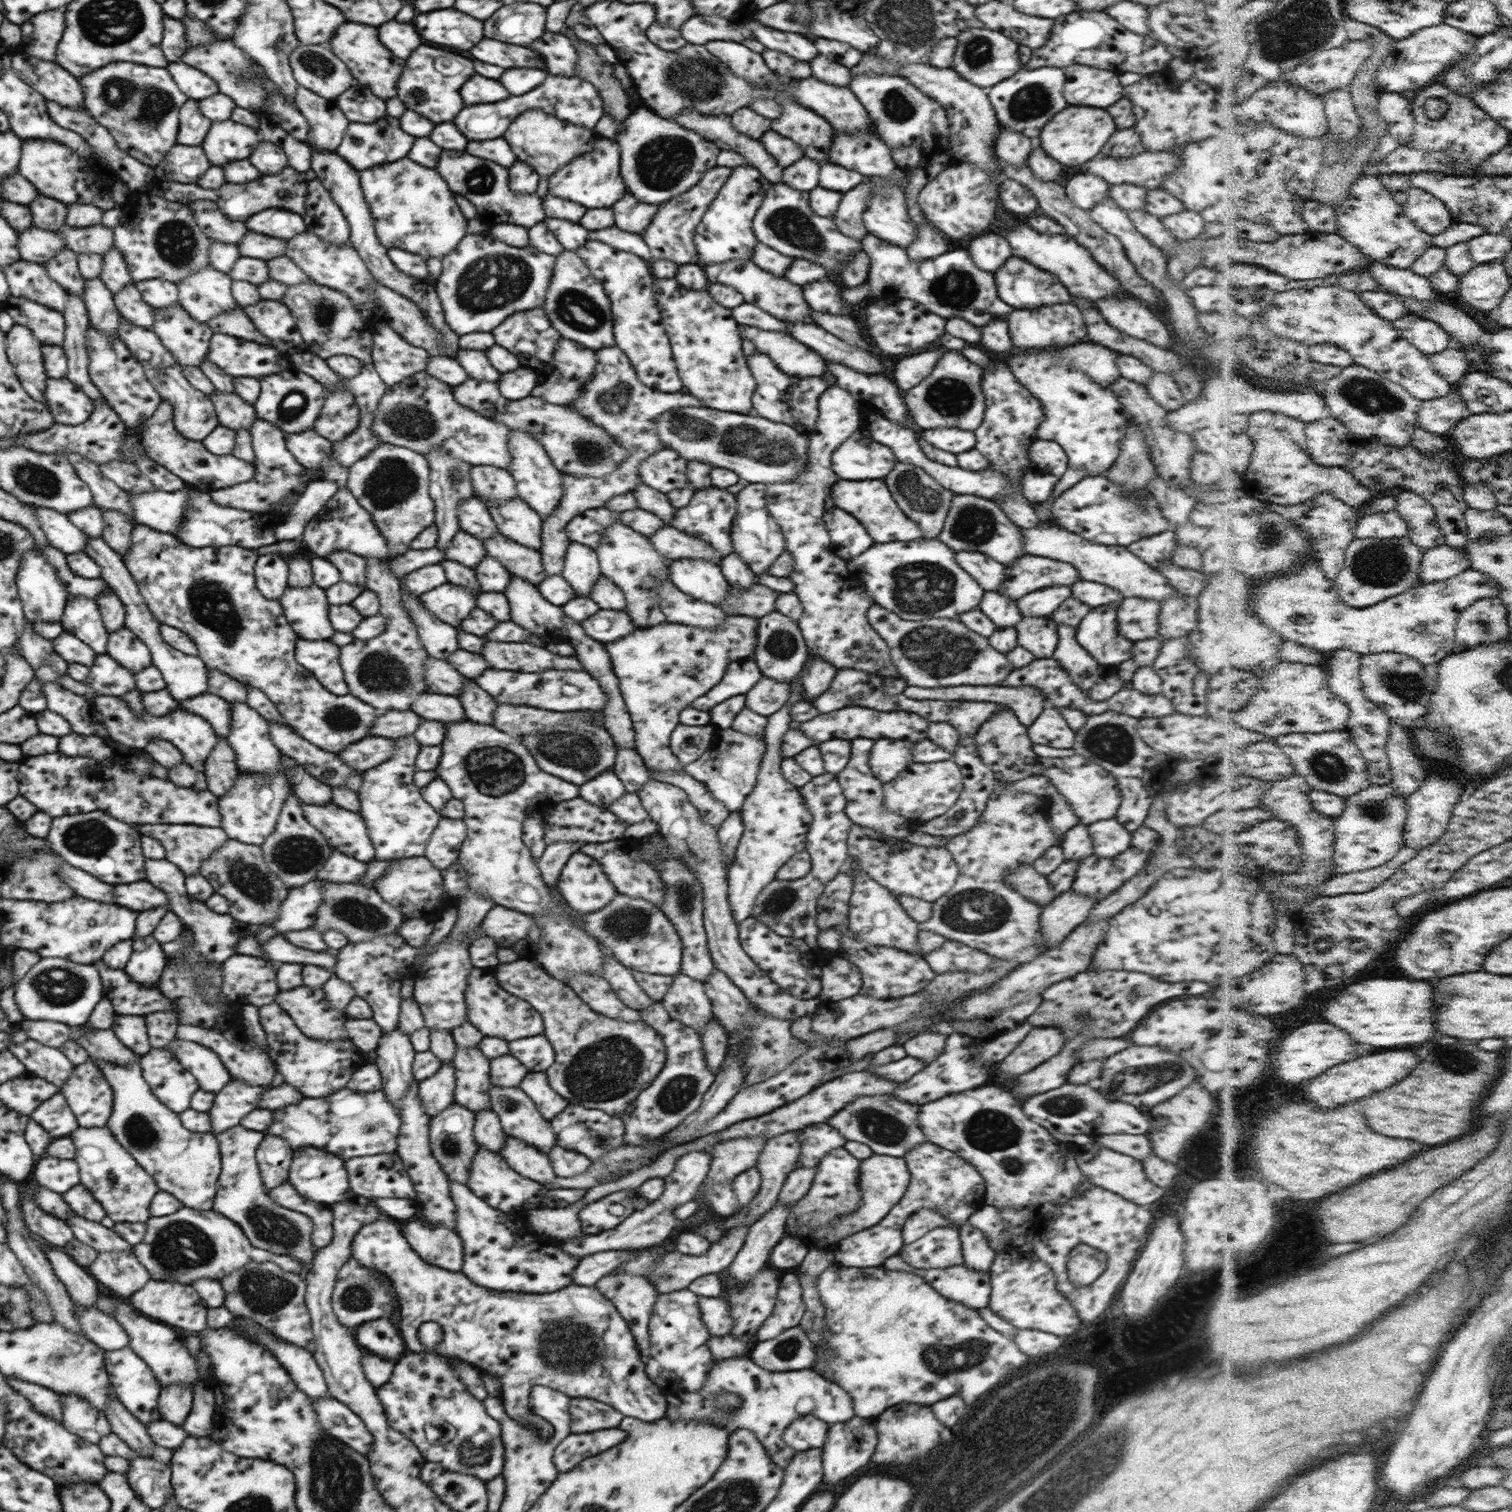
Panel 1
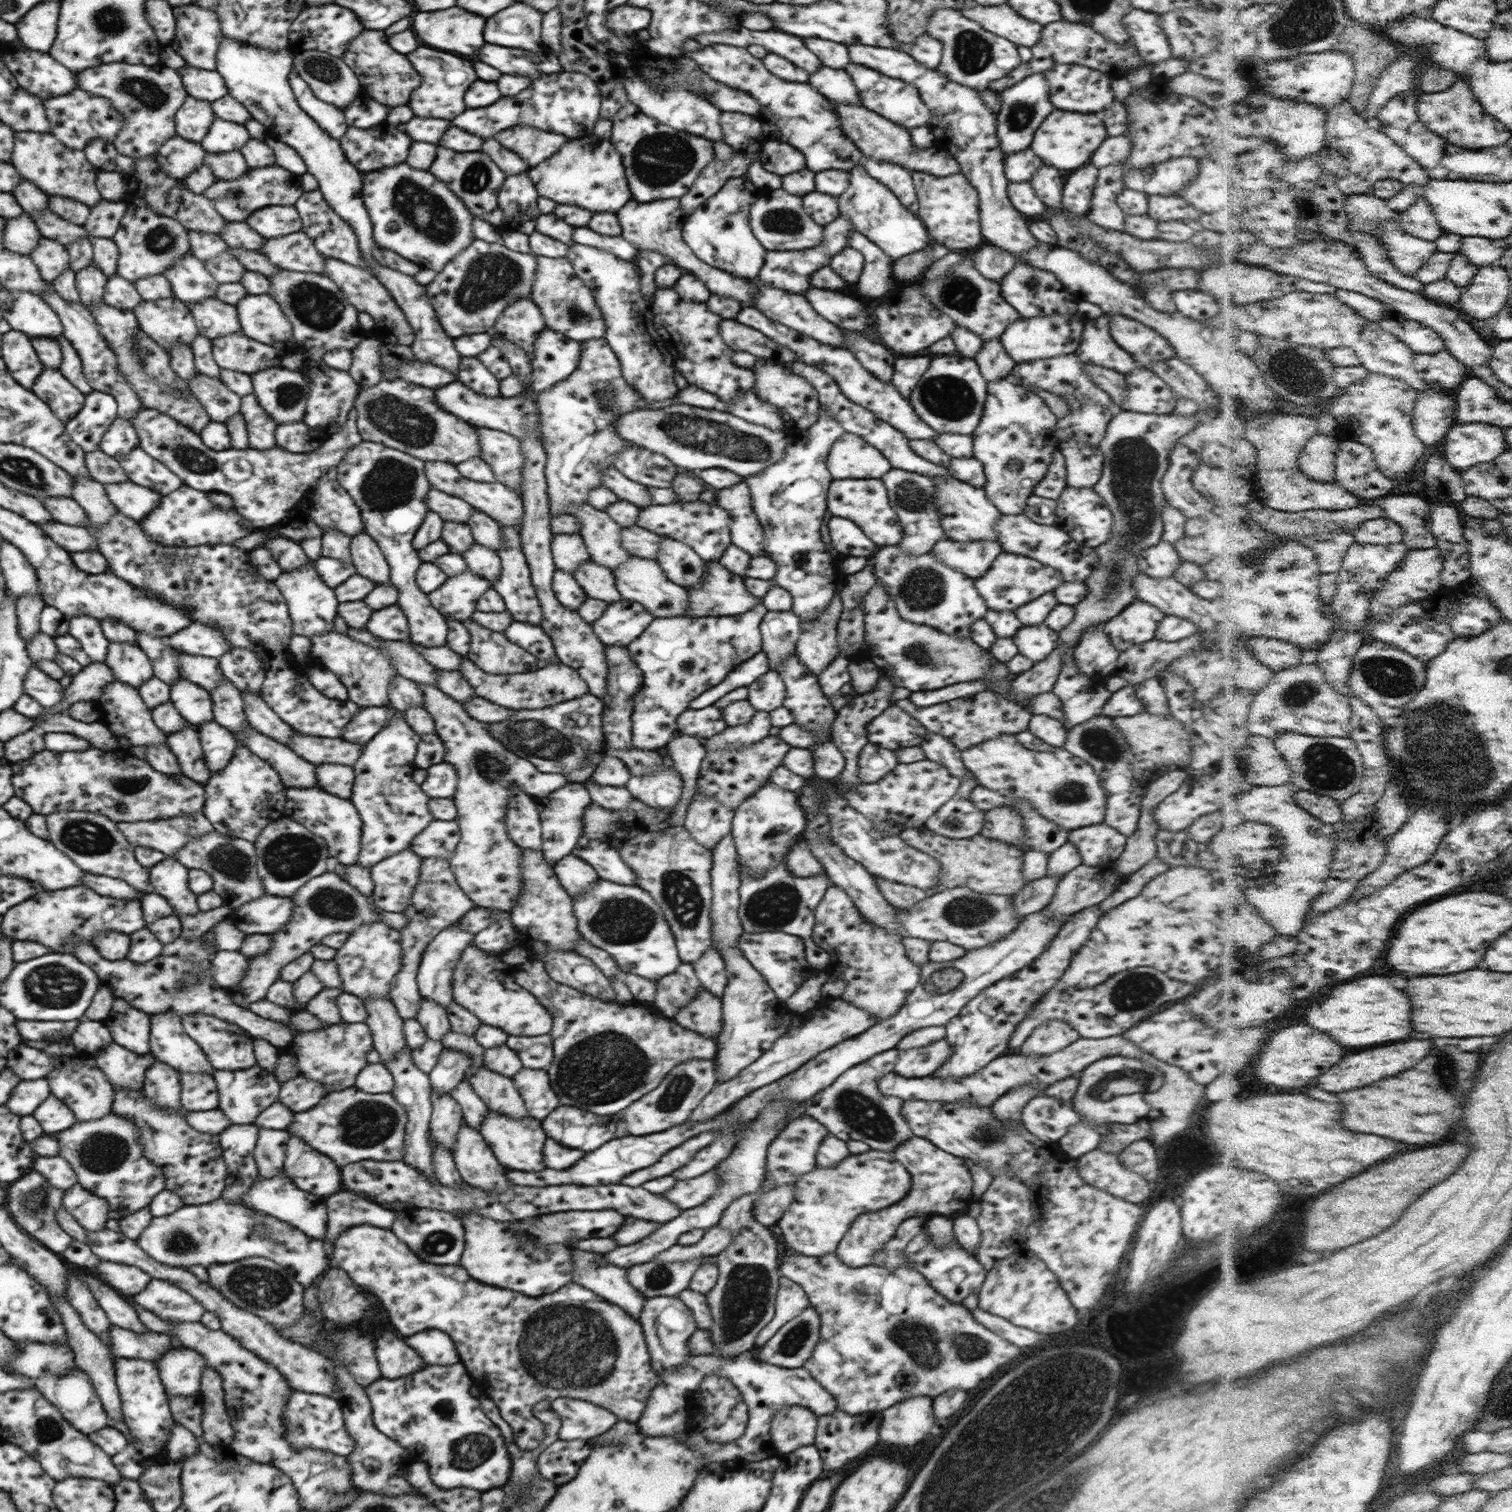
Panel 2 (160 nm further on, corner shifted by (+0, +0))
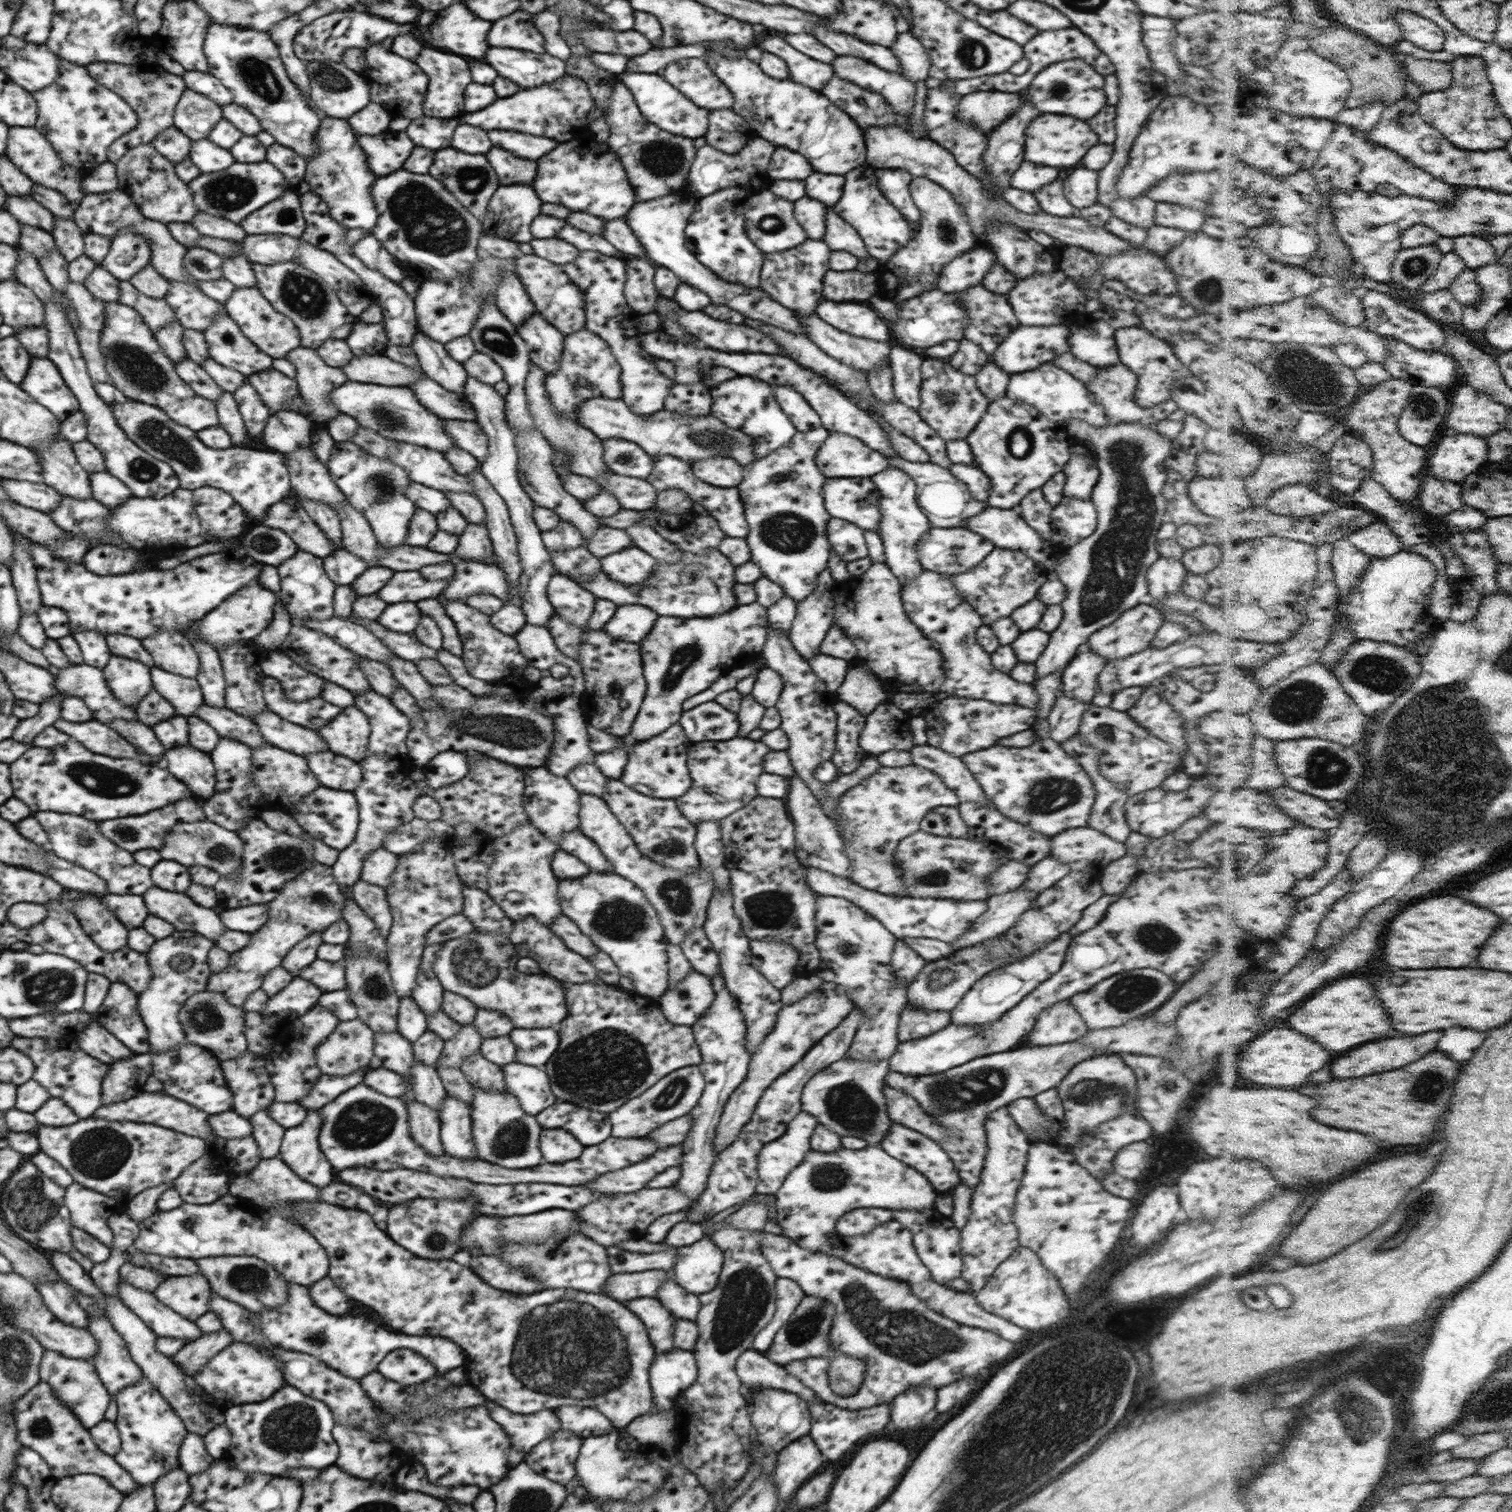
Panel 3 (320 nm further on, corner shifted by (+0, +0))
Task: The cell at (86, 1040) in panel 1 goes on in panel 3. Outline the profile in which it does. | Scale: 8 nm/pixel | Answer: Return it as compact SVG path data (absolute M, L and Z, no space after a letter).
M149 1053L113 1062L110 1066L101 1084L103 1106L139 1095L153 1071Z

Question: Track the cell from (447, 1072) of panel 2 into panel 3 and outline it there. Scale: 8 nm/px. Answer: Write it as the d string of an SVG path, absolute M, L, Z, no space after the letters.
M474 1023L463 1024L459 1033L450 1040L444 1041L444 1048L436 1066L458 1067L467 1056L480 1050L483 1038L480 1036Z

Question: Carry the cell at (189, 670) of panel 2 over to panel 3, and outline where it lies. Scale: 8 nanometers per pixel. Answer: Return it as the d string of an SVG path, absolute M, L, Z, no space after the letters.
M154 632L141 640L155 667L166 672L194 678L200 672L200 657L181 632Z

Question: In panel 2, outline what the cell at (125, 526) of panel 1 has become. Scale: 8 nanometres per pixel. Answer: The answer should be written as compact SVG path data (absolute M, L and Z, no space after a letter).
M76 475L73 480L71 497L85 510L90 522L101 525L117 515L116 507L109 501L104 485Z

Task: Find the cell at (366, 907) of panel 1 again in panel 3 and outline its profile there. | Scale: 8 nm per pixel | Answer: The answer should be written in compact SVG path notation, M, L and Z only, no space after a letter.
M314 861L310 868L302 871L295 879L284 883L284 886L279 890L278 896L267 904L267 923L251 934L250 940L244 948L230 953L228 966L224 970L210 973L206 990L222 993L230 1004L241 1007L251 992L261 988L265 976L274 967L281 965L283 958L294 945L300 943L310 933L321 933L325 928L337 923L338 919L343 919L343 908L346 907L346 901L345 894L342 893L339 884L334 878L332 867Z

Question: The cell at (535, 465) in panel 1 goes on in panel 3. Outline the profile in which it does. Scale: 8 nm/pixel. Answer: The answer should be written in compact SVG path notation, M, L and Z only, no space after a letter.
M444 419L443 429L453 438L456 447L469 452L480 463L487 459L489 440L477 422Z

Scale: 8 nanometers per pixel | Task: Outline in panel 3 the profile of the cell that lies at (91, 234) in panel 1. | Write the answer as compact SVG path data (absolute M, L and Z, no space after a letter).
M7 195L7 197L4 211L10 213L20 224L42 228L49 233L54 228L56 217L45 207L42 207L42 204L34 201L31 195Z

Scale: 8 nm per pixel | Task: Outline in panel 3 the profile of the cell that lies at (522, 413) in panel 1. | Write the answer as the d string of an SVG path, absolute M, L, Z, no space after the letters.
M422 377L416 382L407 384L407 387L416 395L421 406L442 420L468 422L478 420L473 406L466 398L461 398L461 394L457 394L457 392L446 390L435 380Z

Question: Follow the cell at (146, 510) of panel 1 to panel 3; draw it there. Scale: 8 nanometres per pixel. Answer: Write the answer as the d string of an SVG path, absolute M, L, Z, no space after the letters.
M106 471L91 474L90 486L93 498L108 508L120 506L134 497L121 480Z

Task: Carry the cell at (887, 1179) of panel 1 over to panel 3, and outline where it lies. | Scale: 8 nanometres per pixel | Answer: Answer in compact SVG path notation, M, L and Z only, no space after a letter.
M868 1144L860 1150L840 1148L834 1152L818 1152L810 1149L805 1154L806 1160L794 1168L786 1176L782 1186L775 1194L775 1204L778 1211L777 1223L783 1228L782 1236L792 1239L800 1248L818 1251L824 1244L832 1242L830 1236L836 1235L838 1218L854 1209L883 1208L920 1210L934 1208L936 1190L930 1181L916 1169L895 1160L882 1147Z

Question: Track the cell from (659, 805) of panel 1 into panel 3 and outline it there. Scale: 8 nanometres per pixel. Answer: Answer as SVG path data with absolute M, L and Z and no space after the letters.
M674 723L652 739L635 742L629 748L627 766L619 779L640 794L659 799L677 799L690 790L693 781L687 763L690 743L679 723Z

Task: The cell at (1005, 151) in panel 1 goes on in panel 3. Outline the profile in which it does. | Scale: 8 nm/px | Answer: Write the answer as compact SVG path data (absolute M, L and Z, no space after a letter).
M1022 162L1010 177L1010 186L1024 192L1036 192L1042 186L1060 179L1058 168L1040 166L1032 162Z

